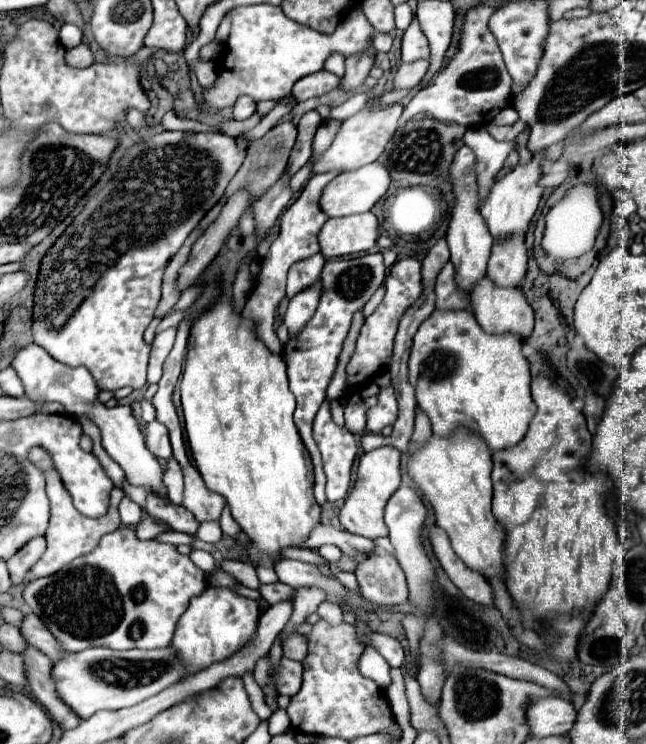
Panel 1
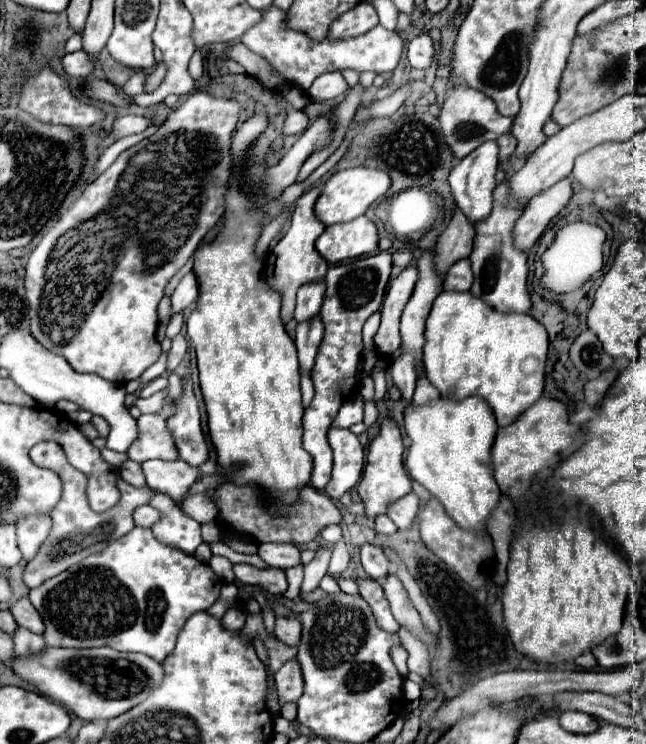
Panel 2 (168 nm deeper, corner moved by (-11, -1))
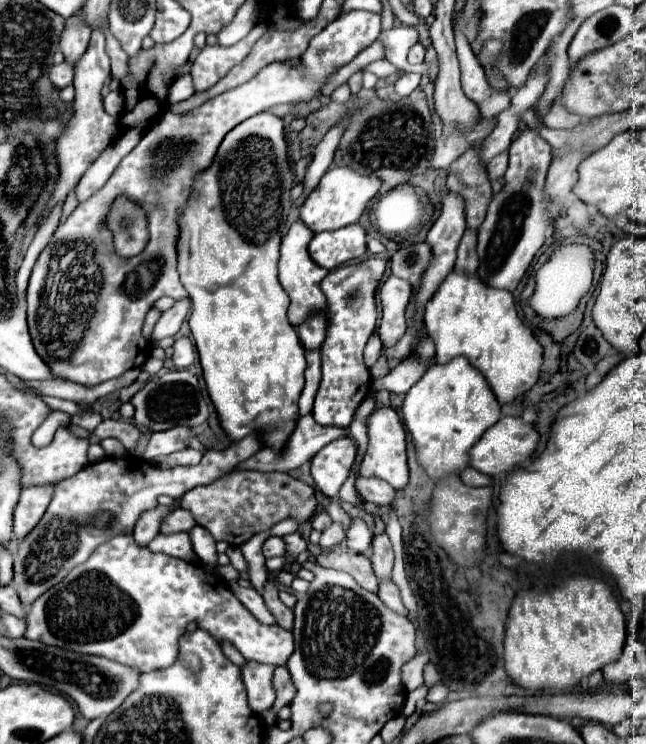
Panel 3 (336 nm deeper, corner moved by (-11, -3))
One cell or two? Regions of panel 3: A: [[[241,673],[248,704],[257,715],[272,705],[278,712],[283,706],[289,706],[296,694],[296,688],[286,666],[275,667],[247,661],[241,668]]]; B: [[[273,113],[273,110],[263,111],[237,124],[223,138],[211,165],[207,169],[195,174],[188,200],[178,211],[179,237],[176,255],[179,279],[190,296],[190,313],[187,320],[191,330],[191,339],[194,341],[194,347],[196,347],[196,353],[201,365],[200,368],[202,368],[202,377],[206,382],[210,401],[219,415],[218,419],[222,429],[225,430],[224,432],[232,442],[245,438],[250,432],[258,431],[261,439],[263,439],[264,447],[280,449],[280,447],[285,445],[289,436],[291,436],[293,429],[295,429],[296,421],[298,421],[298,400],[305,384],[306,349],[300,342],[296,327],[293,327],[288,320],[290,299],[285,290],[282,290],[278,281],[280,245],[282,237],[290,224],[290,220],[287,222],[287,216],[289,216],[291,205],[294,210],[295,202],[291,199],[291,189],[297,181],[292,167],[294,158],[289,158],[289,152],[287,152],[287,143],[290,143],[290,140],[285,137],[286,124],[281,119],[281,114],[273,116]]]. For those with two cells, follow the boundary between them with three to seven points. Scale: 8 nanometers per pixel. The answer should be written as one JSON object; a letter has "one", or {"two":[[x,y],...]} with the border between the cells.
{"A":{"two":[[276,667],[271,678],[272,688],[275,692],[273,704]]},"B":"one"}

